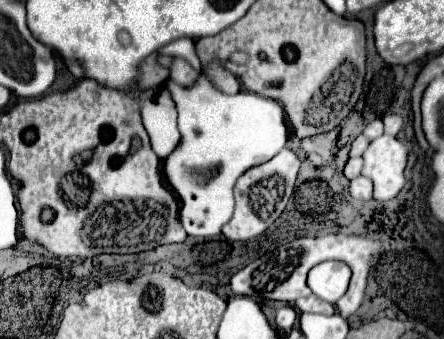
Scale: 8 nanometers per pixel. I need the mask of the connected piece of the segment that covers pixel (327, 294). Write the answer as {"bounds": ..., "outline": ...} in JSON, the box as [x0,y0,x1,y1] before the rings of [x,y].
{"bounds":[308,262,352,304],"outline":[[[322,262],[310,270],[308,286],[318,298],[330,304],[336,304],[346,294],[350,276],[352,276],[352,270],[348,264]]]}

